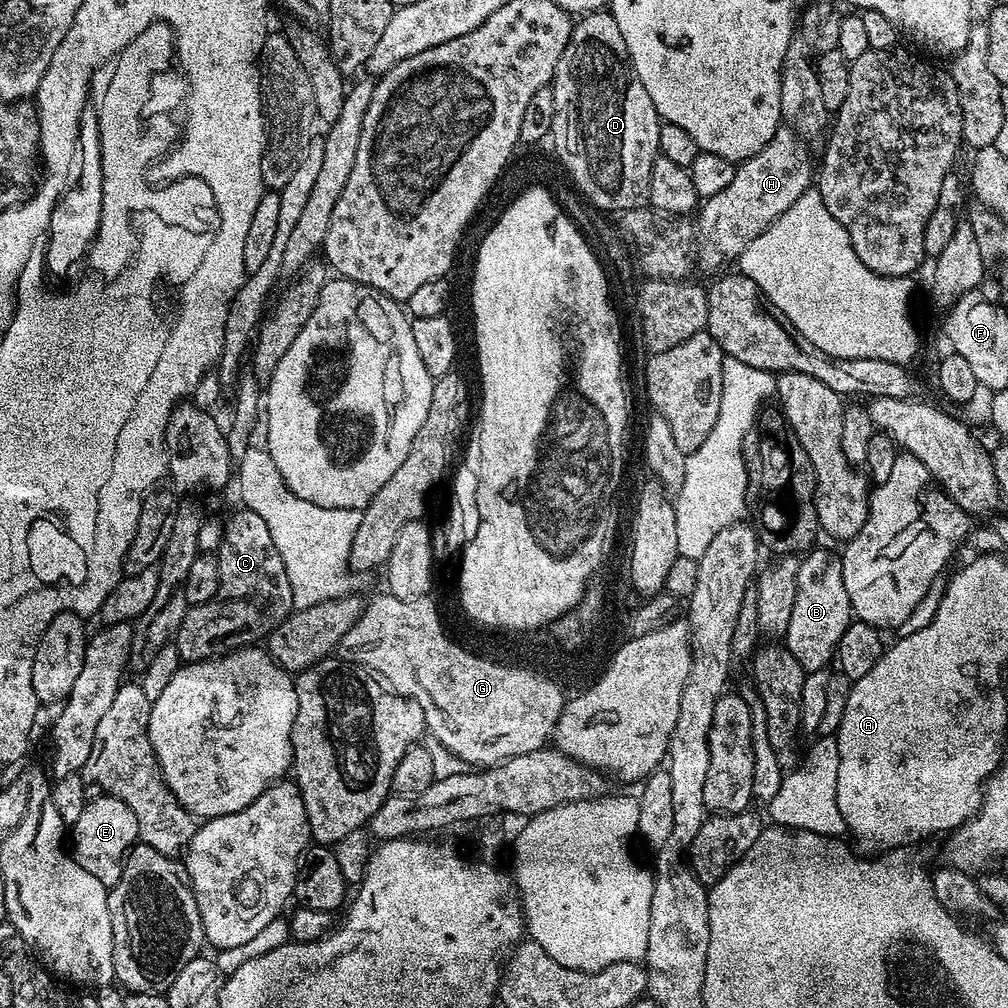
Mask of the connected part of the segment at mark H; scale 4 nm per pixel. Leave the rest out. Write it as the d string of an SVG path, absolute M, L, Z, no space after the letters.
M781 126L761 152L737 167L726 190L718 190L718 194L703 201L698 212L700 221L697 219L694 224L694 260L698 268L716 274L727 260L739 261L746 246L750 246L750 242L765 232L786 209L794 206L803 192L813 187L814 162L812 166L808 151L809 145L791 128Z

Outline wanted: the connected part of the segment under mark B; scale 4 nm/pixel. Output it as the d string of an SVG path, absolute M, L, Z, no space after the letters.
M813 547L801 559L796 579L794 611L790 613L790 626L786 637L790 654L794 654L796 661L804 667L805 673L828 668L833 663L838 642L854 619L850 594L846 594L846 582L842 578L840 556L820 547Z

